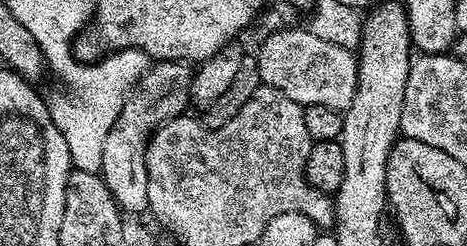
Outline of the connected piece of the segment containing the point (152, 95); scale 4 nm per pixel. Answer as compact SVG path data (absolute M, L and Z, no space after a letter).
M161 60L152 63L147 73L138 84L127 93L123 108L115 119L114 126L105 138L105 146L101 150L101 175L109 194L115 199L115 205L127 214L139 214L147 208L147 141L151 133L160 128L167 120L184 115L188 111L187 104L192 103L191 80L193 68L190 63L182 60Z

